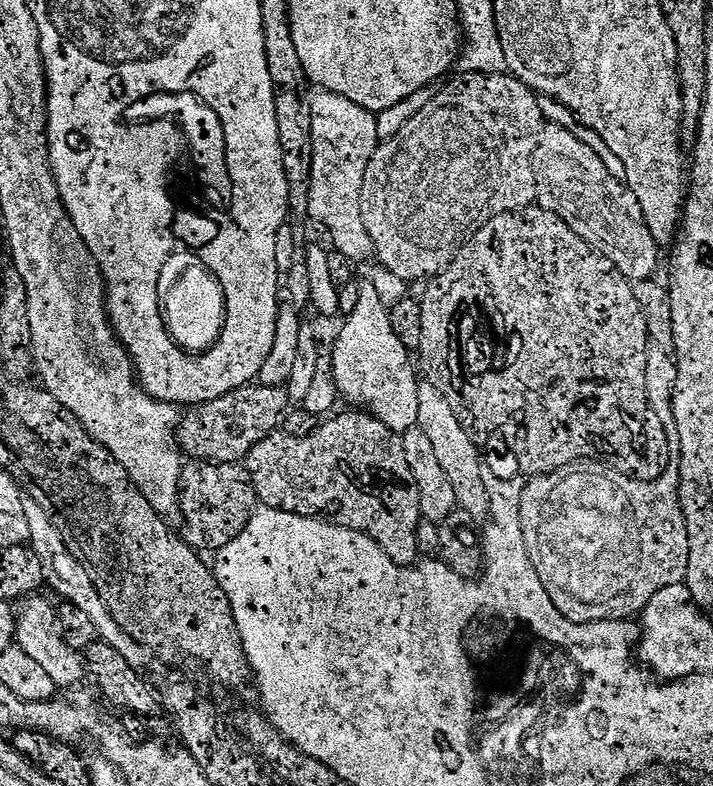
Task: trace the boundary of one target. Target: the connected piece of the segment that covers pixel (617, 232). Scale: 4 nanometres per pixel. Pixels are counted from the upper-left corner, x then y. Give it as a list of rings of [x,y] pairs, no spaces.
[[[548,124],[543,134],[540,136],[540,145],[536,148],[536,198],[539,207],[545,208],[547,212],[554,213],[558,218],[562,218],[570,226],[570,230],[574,230],[574,234],[578,234],[578,238],[585,240],[596,252],[601,252],[610,262],[614,262],[614,266],[619,270],[627,280],[651,280],[657,275],[656,267],[660,264],[661,249],[654,242],[654,234],[650,234],[650,226],[646,226],[646,218],[642,214],[642,206],[638,206],[638,198],[634,198],[634,194],[628,189],[627,183],[619,175],[612,173],[613,169],[605,164],[598,154],[594,154],[594,150],[590,150],[590,146],[586,146],[586,142],[578,139],[575,132],[566,130],[557,124]]]

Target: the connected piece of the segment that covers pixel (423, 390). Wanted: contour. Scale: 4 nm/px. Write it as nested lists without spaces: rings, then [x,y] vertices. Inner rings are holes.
[[[426,382],[420,384],[418,425],[426,436],[430,438],[434,446],[435,455],[439,463],[446,470],[450,484],[454,488],[456,503],[463,511],[468,512],[473,521],[480,522],[480,519],[487,517],[490,512],[490,501],[486,482],[482,482],[482,474],[485,469],[482,467],[482,452],[474,441],[473,433],[467,432],[458,422],[454,414],[453,406],[447,398],[436,388],[435,383]]]

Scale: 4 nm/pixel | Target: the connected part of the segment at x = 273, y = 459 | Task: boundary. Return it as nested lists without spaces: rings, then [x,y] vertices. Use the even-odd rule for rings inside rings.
[[[347,411],[341,416],[325,419],[320,422],[325,424],[318,425],[305,436],[283,436],[283,431],[277,430],[251,448],[246,457],[246,467],[252,476],[257,501],[265,508],[323,518],[355,532],[366,532],[395,564],[415,565],[421,555],[420,496],[407,461],[402,435],[388,429],[378,418],[365,411]]]

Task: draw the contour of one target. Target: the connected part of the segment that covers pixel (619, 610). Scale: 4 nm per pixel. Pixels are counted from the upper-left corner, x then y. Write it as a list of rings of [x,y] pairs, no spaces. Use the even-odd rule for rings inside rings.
[[[581,460],[568,464],[548,476],[533,476],[527,481],[520,499],[520,517],[525,542],[531,552],[534,566],[542,582],[548,587],[550,598],[558,611],[570,622],[575,624],[593,624],[603,620],[626,620],[636,618],[643,613],[644,607],[658,594],[658,590],[666,590],[666,586],[678,586],[688,579],[690,566],[690,538],[686,530],[686,518],[680,505],[680,466],[679,463],[669,464],[668,469],[656,480],[634,480],[631,475],[620,472],[600,460]]]

